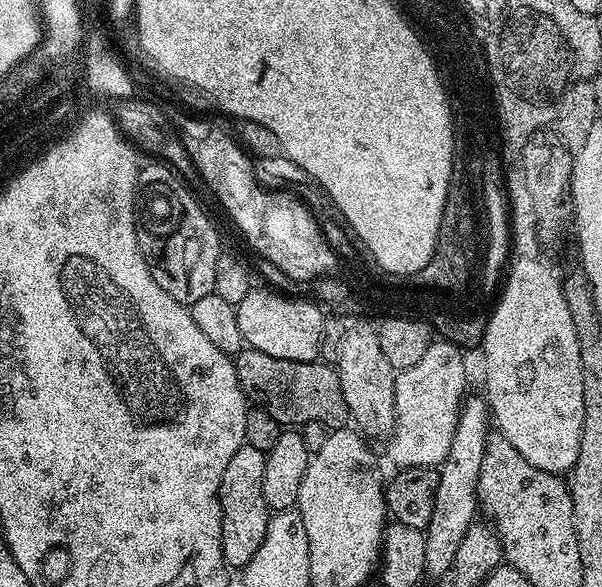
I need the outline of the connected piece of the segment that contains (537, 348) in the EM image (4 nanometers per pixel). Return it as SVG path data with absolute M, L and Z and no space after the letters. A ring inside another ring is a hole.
M542 260L513 262L510 265L509 276L502 283L495 307L488 313L480 351L485 352L483 395L498 433L507 438L507 442L533 466L562 475L572 471L577 462L579 439L582 438L582 356L564 287L549 266Z

